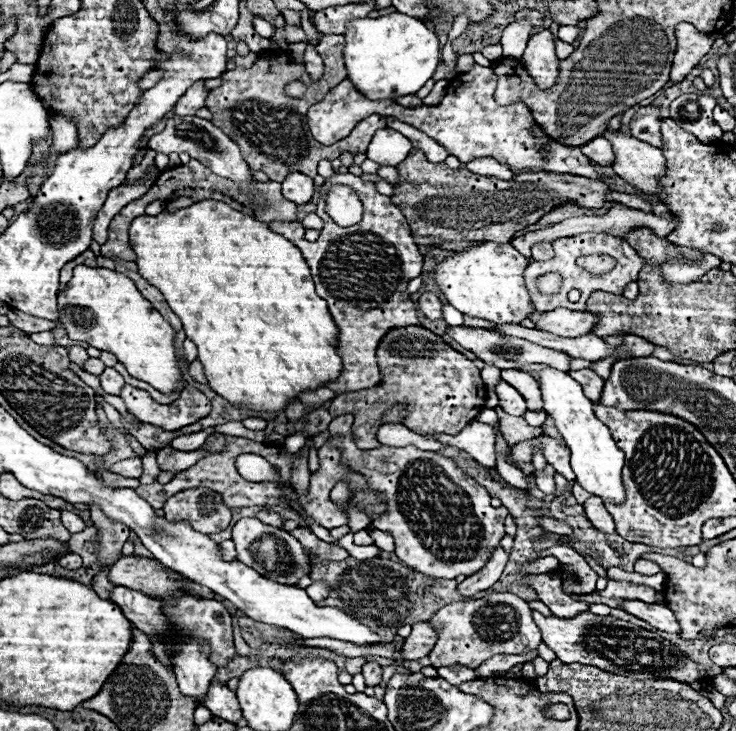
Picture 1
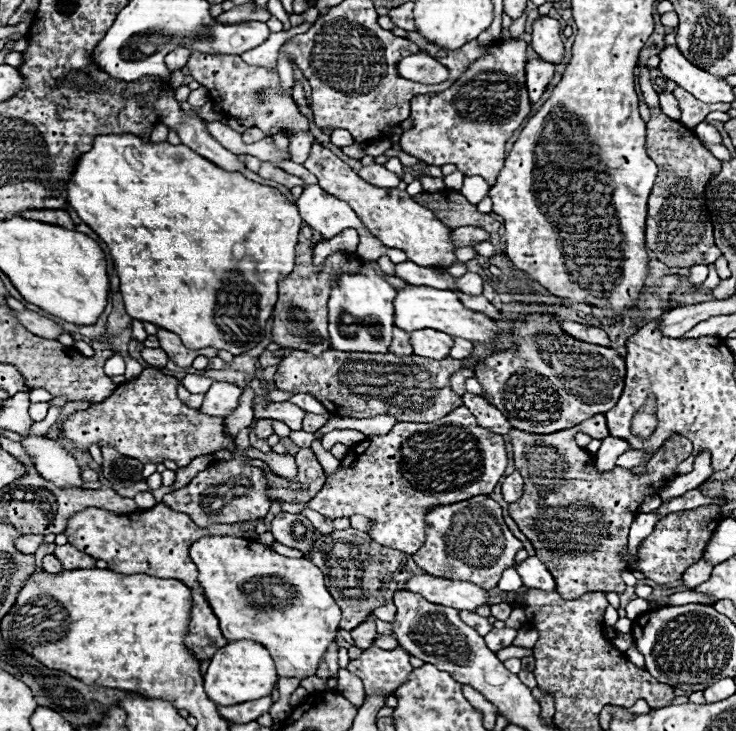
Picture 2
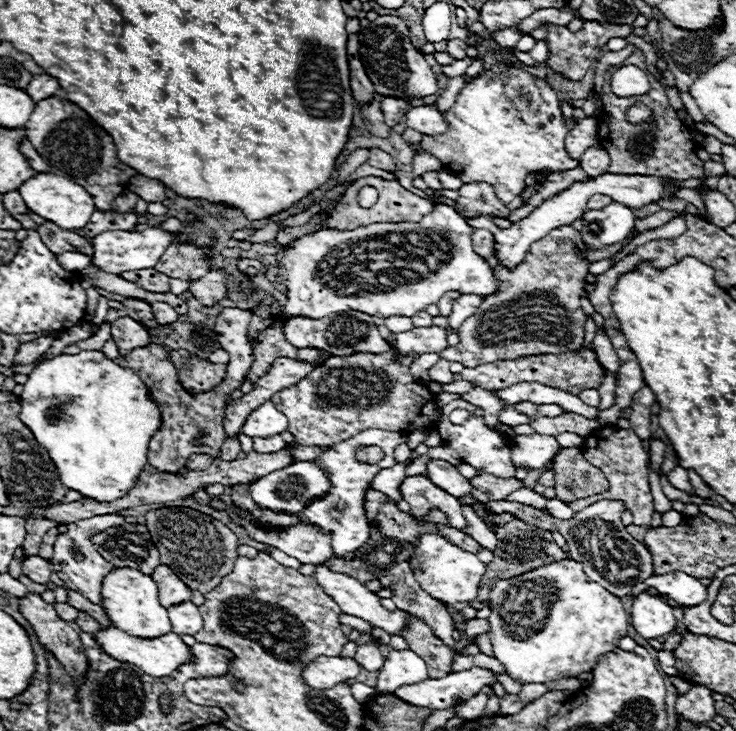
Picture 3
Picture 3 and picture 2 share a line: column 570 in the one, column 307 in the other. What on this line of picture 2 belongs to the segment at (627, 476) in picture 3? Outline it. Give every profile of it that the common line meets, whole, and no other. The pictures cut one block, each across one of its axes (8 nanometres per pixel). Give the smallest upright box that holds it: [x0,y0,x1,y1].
[282,406,506,554]

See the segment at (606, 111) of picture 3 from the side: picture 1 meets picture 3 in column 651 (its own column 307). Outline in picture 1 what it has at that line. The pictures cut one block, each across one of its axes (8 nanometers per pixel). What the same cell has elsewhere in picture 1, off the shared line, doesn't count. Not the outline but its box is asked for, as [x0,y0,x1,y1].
[206,36,386,182]

